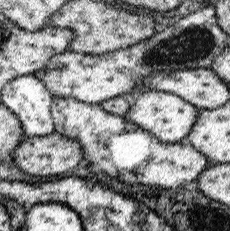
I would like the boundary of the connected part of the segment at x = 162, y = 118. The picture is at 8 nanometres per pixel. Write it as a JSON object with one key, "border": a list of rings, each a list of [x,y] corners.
{"border":[[[146,91],[129,98],[129,100],[130,106],[124,116],[131,123],[137,124],[157,136],[164,144],[185,143],[188,130],[192,130],[192,122],[196,120],[199,110],[198,107],[186,102],[180,96],[162,91]]]}

